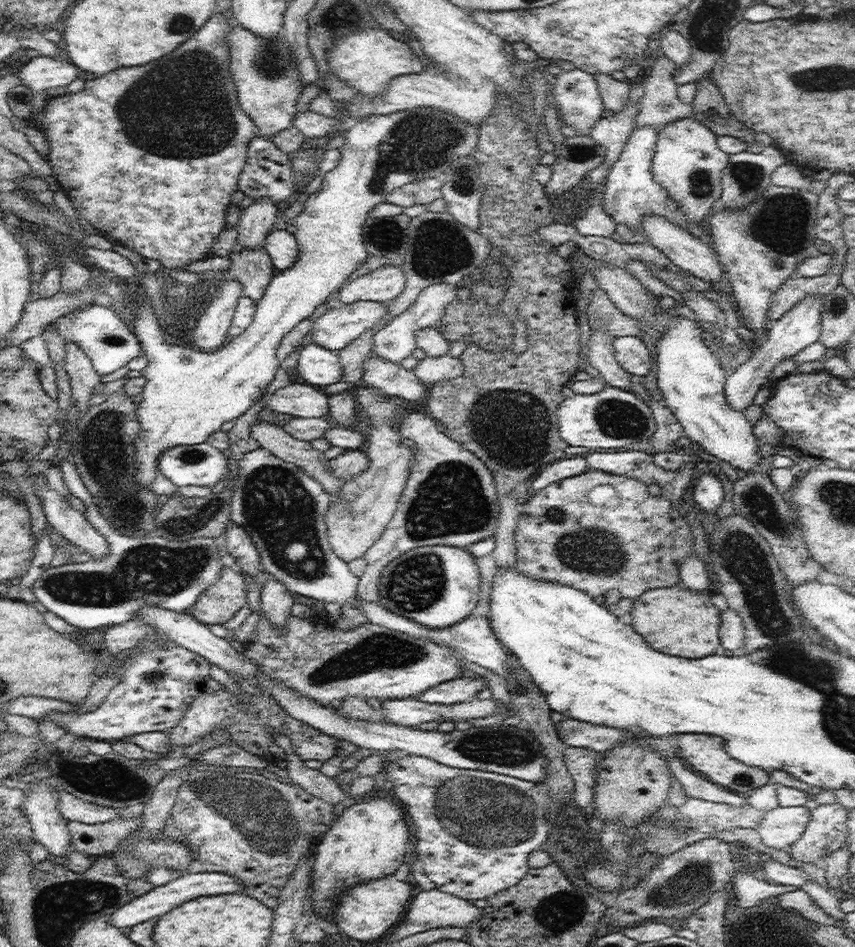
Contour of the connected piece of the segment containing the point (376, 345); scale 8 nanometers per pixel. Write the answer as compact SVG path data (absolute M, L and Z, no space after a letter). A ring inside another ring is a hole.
M448 283L431 284L416 297L416 300L402 314L389 320L387 325L373 334L373 351L386 360L400 363L413 356L417 346L415 332L419 328L436 327L445 317L446 307L456 298L457 286Z

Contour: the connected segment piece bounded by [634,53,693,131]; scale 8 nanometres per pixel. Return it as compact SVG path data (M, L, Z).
M659 53L654 55L641 77L645 93L636 115L634 130L650 126L660 131L676 119L692 117L692 106L683 104L678 96L678 84L673 75L676 68L676 64L667 57Z

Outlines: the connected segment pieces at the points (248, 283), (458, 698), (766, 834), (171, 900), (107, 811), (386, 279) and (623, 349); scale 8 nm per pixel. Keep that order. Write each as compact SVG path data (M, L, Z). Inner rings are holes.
M265 247L242 250L230 258L232 265L227 274L234 276L243 286L243 295L250 297L256 304L264 296L266 287L277 273Z
M458 677L421 692L416 699L430 704L445 705L466 702L476 698L476 694L485 684L488 686L487 679L484 677Z
M779 806L765 813L756 829L766 846L786 850L802 836L810 815L811 810L804 806Z
M200 872L182 874L175 880L169 881L166 885L153 887L150 892L135 898L128 902L128 904L122 905L116 912L110 914L110 922L116 926L116 928L132 928L141 922L158 918L170 910L174 910L176 906L180 906L182 902L188 902L188 900L194 900L198 896L216 896L216 894L234 894L234 892L242 892L242 881L238 880L238 877L227 875L226 873L219 872Z
M56 786L59 792L59 811L67 820L78 820L83 824L98 824L100 822L110 822L119 816L118 809L106 808L92 804L66 792Z
M385 265L344 284L337 294L337 302L352 304L358 301L386 303L400 296L406 286L402 267Z
M623 336L613 340L618 364L630 374L643 377L650 371L650 351L642 337Z

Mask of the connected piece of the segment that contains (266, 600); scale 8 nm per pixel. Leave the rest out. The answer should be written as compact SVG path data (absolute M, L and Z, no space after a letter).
M268 578L267 581L266 586L261 589L260 608L265 614L264 617L275 626L275 629L281 631L292 615L291 608L295 600L282 582L272 578Z

